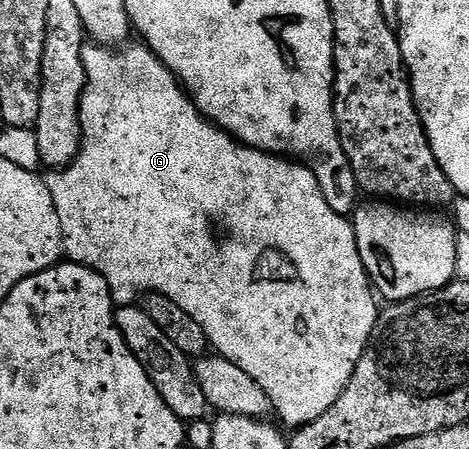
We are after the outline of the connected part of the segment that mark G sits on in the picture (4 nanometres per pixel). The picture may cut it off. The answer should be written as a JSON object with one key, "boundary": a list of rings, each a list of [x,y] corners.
{"boundary":[[[87,44],[83,48],[85,91],[81,97],[81,150],[78,151],[75,160],[70,166],[66,166],[64,169],[54,169],[52,172],[44,175],[47,188],[51,192],[51,200],[55,200],[55,212],[59,212],[61,249],[64,257],[68,261],[77,262],[81,266],[86,266],[95,272],[99,272],[99,276],[103,276],[103,280],[107,280],[107,288],[111,292],[114,303],[118,307],[134,305],[138,301],[137,290],[141,290],[140,292],[162,294],[171,300],[175,300],[175,304],[179,304],[179,308],[183,308],[183,312],[187,312],[187,316],[191,316],[195,320],[195,324],[199,324],[199,328],[203,328],[203,332],[209,338],[210,347],[220,357],[231,360],[231,364],[243,368],[243,372],[247,372],[247,376],[251,376],[251,380],[255,380],[255,384],[259,384],[259,388],[270,398],[272,413],[274,415],[277,416],[278,414],[289,425],[289,428],[300,428],[311,424],[315,420],[319,420],[319,416],[323,416],[323,412],[327,408],[331,408],[335,404],[335,400],[339,400],[339,396],[345,391],[345,385],[351,380],[351,376],[357,367],[357,361],[363,356],[363,352],[369,343],[371,332],[377,323],[379,313],[379,305],[377,306],[378,299],[375,297],[375,291],[369,281],[369,273],[363,268],[363,260],[359,256],[359,248],[355,240],[352,221],[346,215],[335,212],[335,208],[331,208],[331,204],[327,204],[327,200],[323,196],[323,188],[319,188],[319,180],[313,175],[312,170],[308,166],[284,156],[268,154],[262,150],[244,146],[236,138],[231,137],[226,130],[221,130],[214,122],[209,121],[209,119],[199,113],[193,99],[181,89],[181,83],[178,82],[177,77],[152,54],[148,46],[144,44],[133,45],[125,44],[120,48],[114,48],[104,44]]]}

